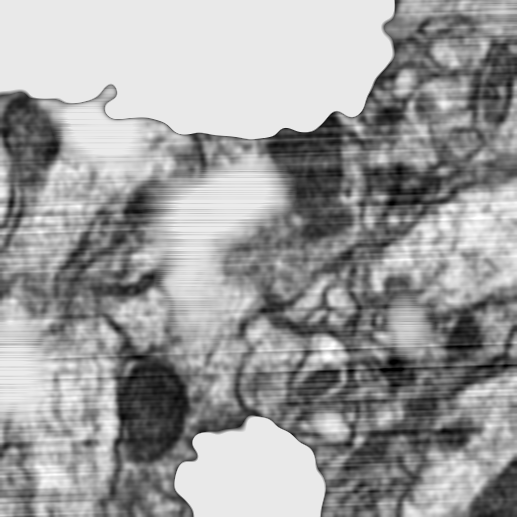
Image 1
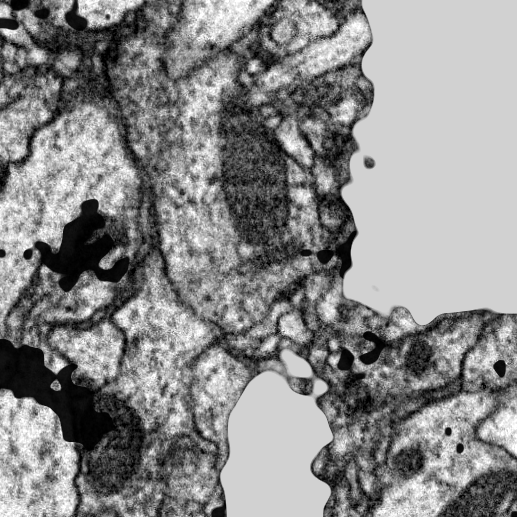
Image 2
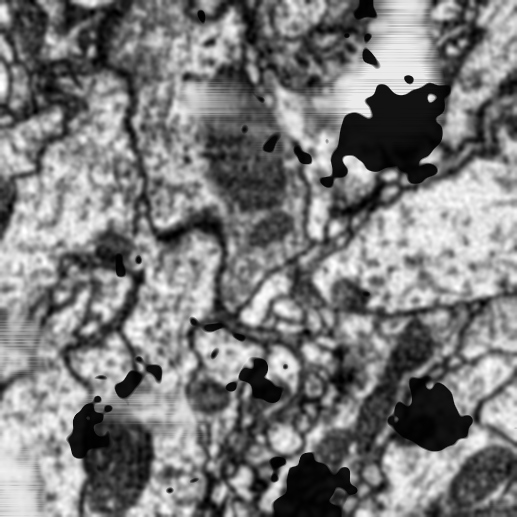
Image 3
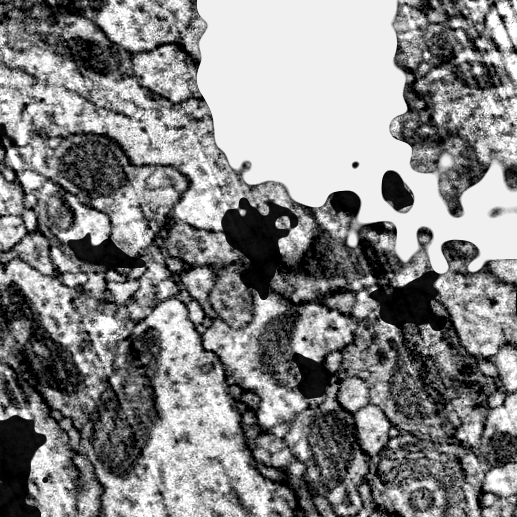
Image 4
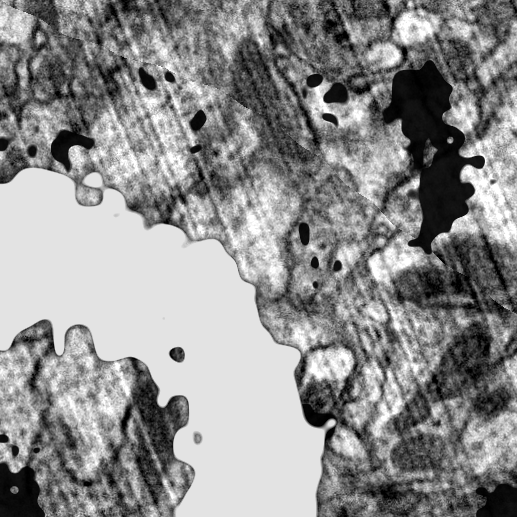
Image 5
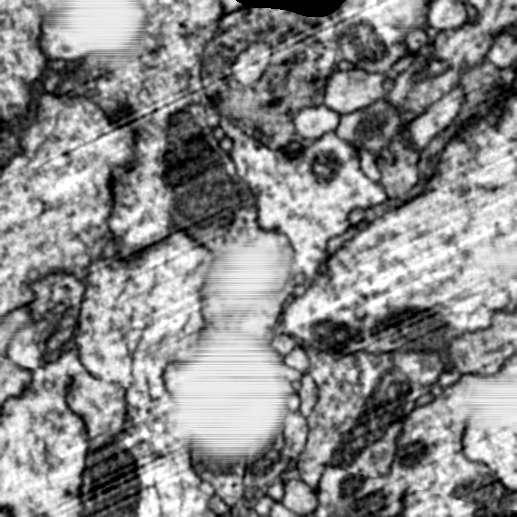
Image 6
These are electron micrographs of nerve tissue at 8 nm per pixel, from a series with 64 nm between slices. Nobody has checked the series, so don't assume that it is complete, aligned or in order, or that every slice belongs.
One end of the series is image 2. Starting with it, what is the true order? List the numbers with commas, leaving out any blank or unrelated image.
2, 1, 3, 6, 5, 4

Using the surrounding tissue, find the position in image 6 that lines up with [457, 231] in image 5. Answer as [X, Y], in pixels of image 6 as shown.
[399, 291]

